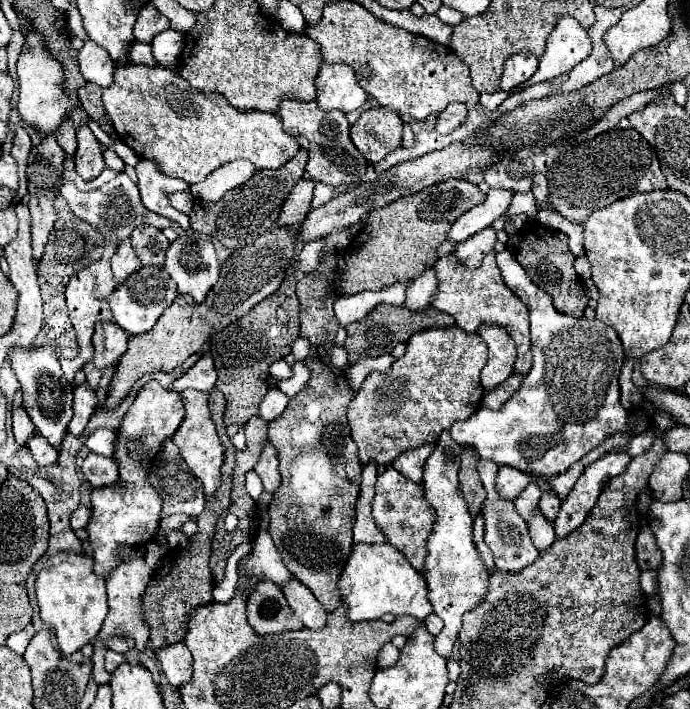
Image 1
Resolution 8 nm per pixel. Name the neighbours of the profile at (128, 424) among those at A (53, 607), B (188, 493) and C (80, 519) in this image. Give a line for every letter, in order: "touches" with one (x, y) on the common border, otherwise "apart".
A: touches (94, 571)
B: touches (150, 481)
C: touches (89, 517)

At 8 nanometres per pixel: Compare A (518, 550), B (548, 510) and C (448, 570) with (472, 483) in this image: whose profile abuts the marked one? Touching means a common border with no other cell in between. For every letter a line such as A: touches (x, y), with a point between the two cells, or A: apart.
A: touches (480, 482)
B: apart
C: touches (459, 488)

